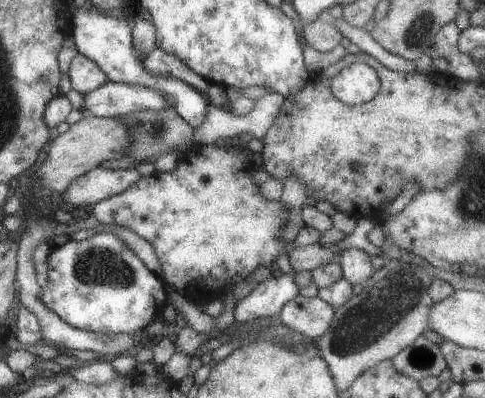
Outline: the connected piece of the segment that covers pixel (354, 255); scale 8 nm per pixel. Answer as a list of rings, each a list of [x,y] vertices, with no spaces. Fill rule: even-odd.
[[[356,248],[342,250],[338,262],[342,278],[352,287],[359,288],[373,273],[371,259],[367,253]]]

